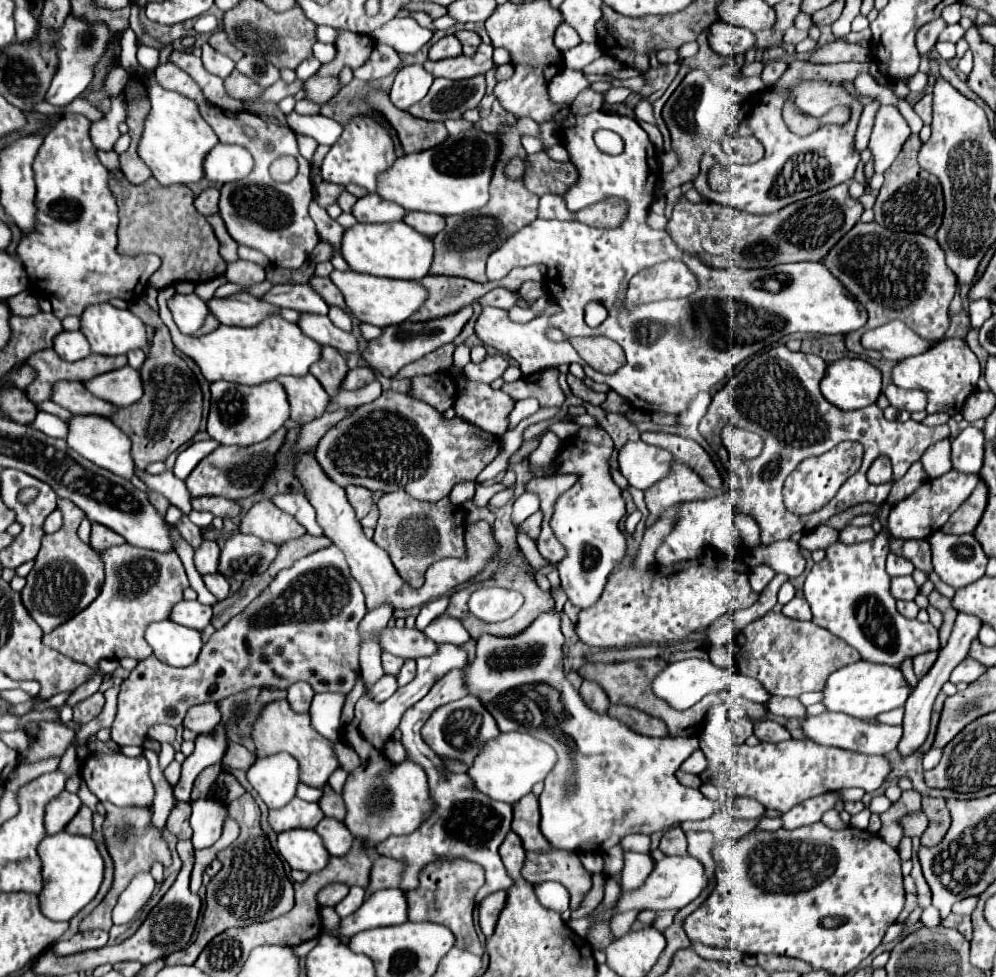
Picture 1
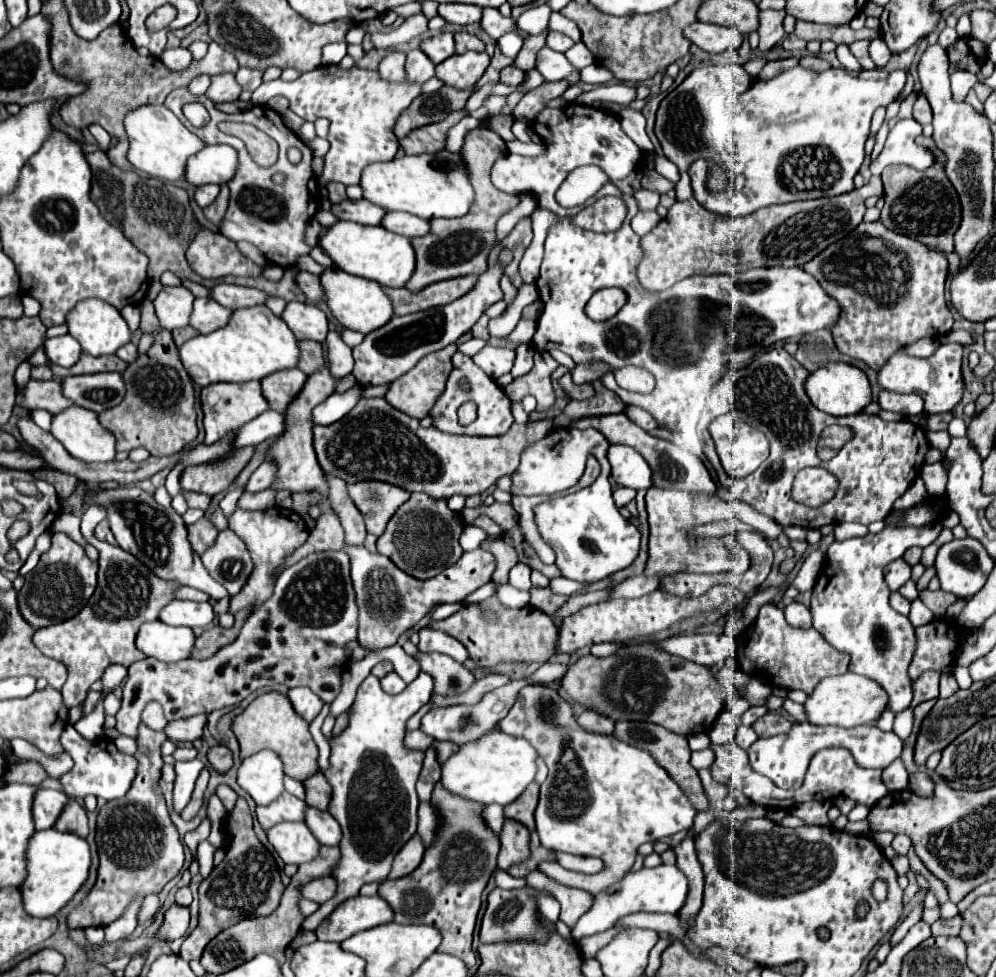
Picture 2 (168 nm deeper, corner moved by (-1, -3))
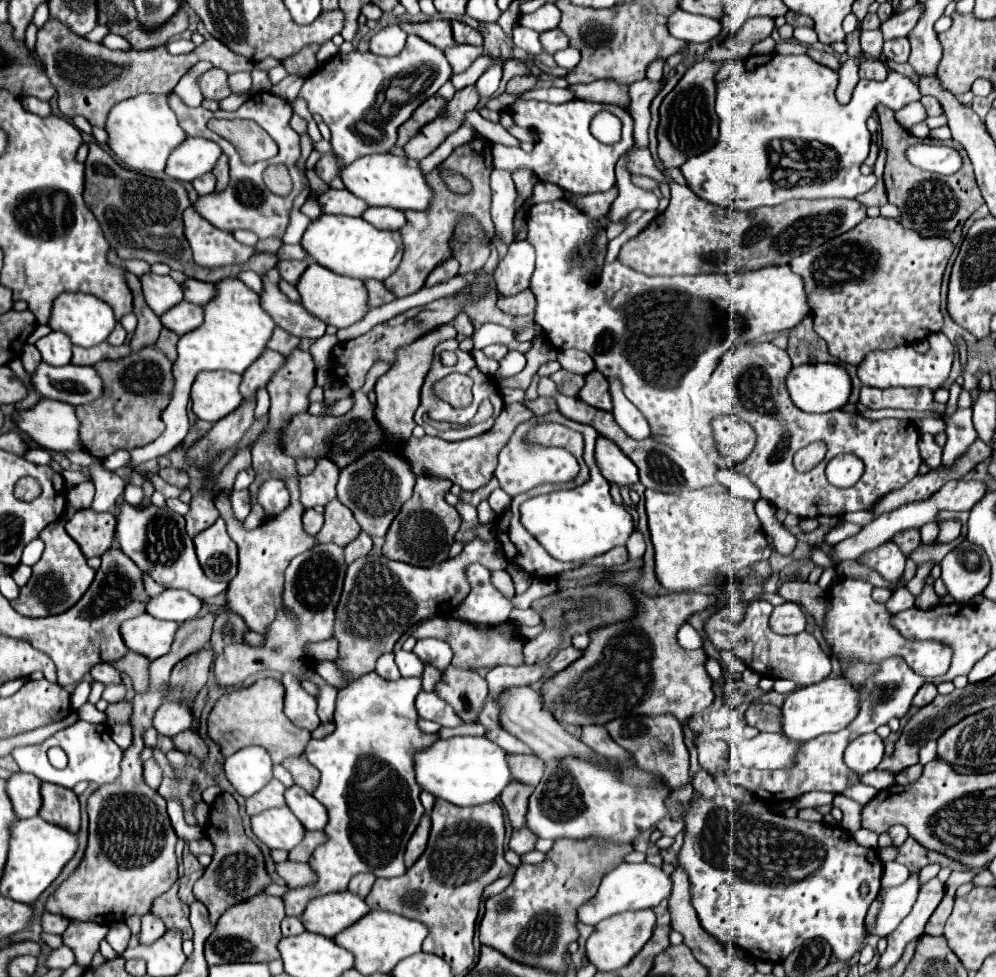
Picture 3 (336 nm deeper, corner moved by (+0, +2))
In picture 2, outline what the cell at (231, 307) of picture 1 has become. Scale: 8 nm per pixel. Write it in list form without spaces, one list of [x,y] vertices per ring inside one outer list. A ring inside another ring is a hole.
[[[194,299],[192,315],[190,315],[190,327],[194,327],[198,333],[210,333],[218,327],[226,325],[230,319],[232,309],[222,309],[216,301],[210,299]]]

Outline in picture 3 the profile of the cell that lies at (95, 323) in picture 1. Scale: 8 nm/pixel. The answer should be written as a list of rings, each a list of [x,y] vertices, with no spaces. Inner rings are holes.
[[[69,292],[69,294],[59,296],[53,302],[53,312],[49,320],[49,326],[53,330],[65,332],[75,346],[85,346],[85,348],[105,342],[109,334],[113,332],[115,324],[117,324],[117,318],[113,316],[113,310],[101,298],[93,294],[81,294],[81,292]]]

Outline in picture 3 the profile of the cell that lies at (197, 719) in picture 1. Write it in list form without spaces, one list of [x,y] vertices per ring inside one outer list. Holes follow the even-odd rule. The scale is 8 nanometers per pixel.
[[[163,702],[153,718],[153,726],[159,734],[175,736],[177,732],[189,730],[193,724],[193,714],[185,704]]]

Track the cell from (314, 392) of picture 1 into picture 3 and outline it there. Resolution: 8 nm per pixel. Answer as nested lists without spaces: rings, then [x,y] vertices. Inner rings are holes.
[[[267,350],[251,368],[245,370],[243,382],[241,382],[241,394],[255,402],[257,400],[257,390],[265,388],[269,384],[269,380],[273,378],[273,374],[277,370],[281,370],[285,360],[287,358],[283,354]]]

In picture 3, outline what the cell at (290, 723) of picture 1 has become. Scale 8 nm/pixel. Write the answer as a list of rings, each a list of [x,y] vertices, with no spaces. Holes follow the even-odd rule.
[[[273,678],[257,680],[253,686],[235,690],[227,696],[221,696],[209,714],[209,736],[221,746],[225,756],[235,754],[245,746],[263,746],[269,750],[273,764],[281,764],[287,758],[303,756],[311,740],[311,732],[297,728],[287,720],[283,712],[283,684]]]

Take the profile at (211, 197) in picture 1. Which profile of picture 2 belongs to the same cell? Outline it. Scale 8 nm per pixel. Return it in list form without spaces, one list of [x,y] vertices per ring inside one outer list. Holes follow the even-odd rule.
[[[202,185],[202,187],[196,189],[194,199],[196,199],[196,203],[198,203],[200,207],[208,207],[208,205],[218,197],[218,191],[220,191],[218,185]]]

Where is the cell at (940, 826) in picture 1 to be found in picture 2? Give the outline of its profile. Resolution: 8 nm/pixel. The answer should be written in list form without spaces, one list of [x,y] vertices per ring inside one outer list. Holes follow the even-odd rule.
[[[914,771],[908,777],[908,785],[918,795],[930,795],[934,791],[934,783],[926,771]]]

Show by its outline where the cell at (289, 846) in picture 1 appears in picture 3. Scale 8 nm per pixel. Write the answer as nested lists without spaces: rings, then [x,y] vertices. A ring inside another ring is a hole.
[[[271,808],[251,818],[251,828],[255,836],[267,844],[271,850],[291,852],[301,844],[305,836],[305,826],[297,820],[297,816],[287,808]]]

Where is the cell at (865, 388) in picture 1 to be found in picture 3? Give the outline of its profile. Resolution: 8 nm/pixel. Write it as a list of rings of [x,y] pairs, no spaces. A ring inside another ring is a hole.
[[[805,364],[789,372],[787,390],[793,404],[803,412],[831,412],[843,408],[849,402],[851,378],[841,364]]]

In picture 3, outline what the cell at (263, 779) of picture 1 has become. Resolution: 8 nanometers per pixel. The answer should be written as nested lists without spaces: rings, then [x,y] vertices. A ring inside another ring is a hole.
[[[247,746],[229,756],[223,764],[227,780],[241,796],[257,794],[273,778],[273,762],[261,746]]]

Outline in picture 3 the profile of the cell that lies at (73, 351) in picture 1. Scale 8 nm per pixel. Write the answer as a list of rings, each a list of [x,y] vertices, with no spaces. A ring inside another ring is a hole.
[[[51,332],[49,336],[37,340],[37,350],[41,352],[43,360],[53,366],[65,366],[71,362],[73,342],[63,332]]]

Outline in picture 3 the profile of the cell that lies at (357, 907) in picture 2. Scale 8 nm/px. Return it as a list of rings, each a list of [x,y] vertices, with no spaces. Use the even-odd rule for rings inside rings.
[[[347,890],[311,900],[301,916],[301,922],[305,924],[307,932],[335,938],[339,932],[343,932],[369,912],[371,908],[367,906],[367,902]]]

